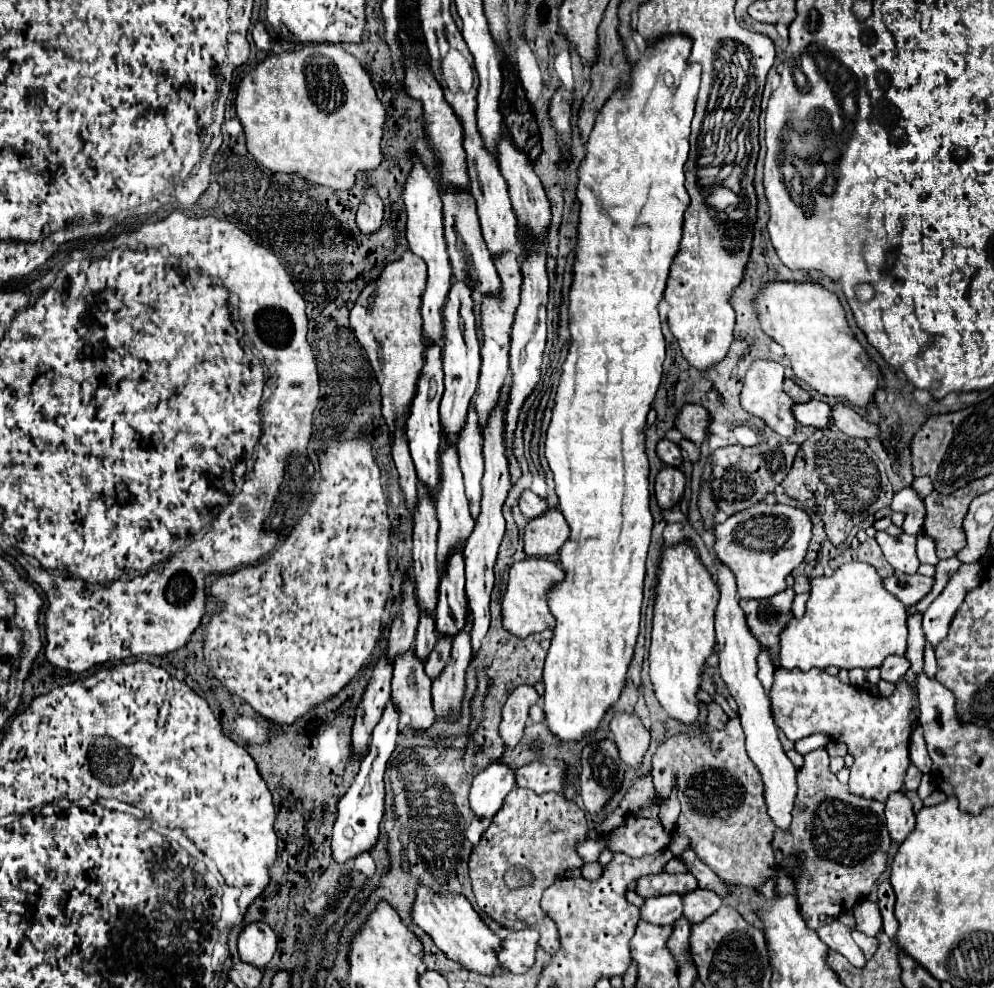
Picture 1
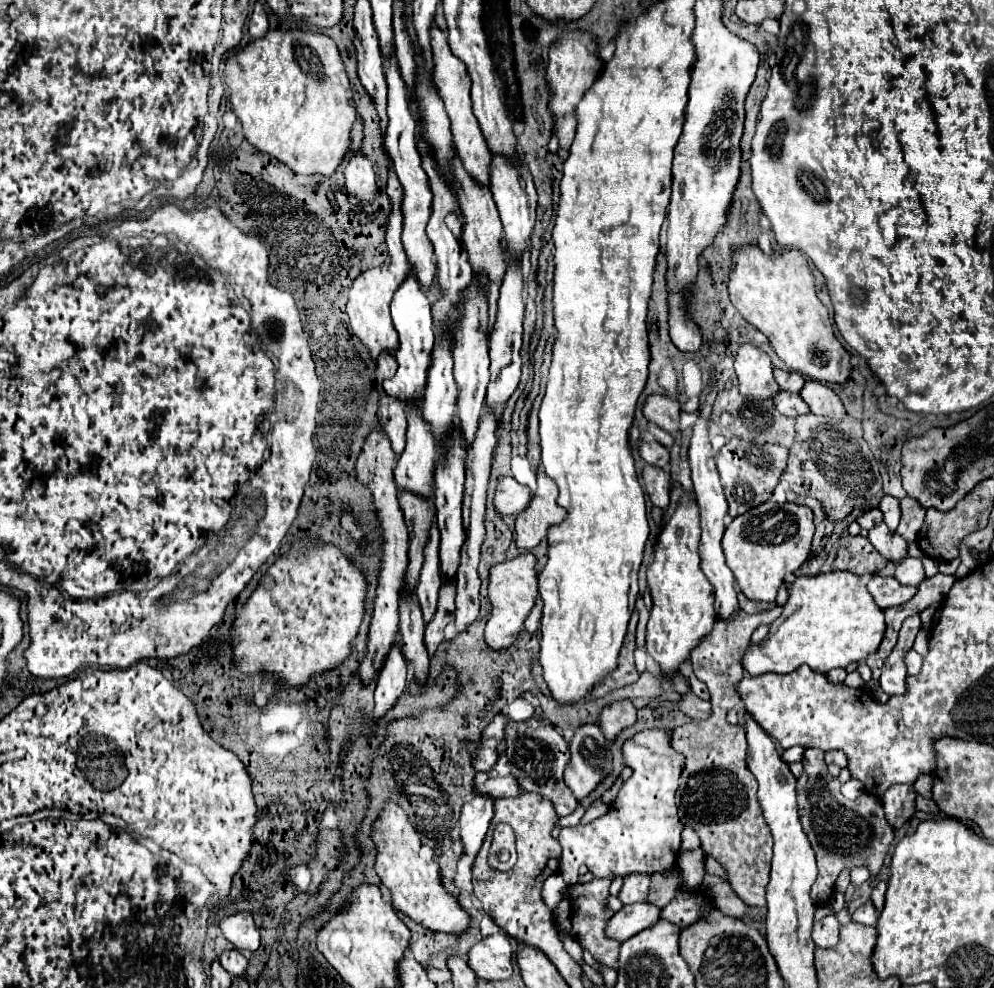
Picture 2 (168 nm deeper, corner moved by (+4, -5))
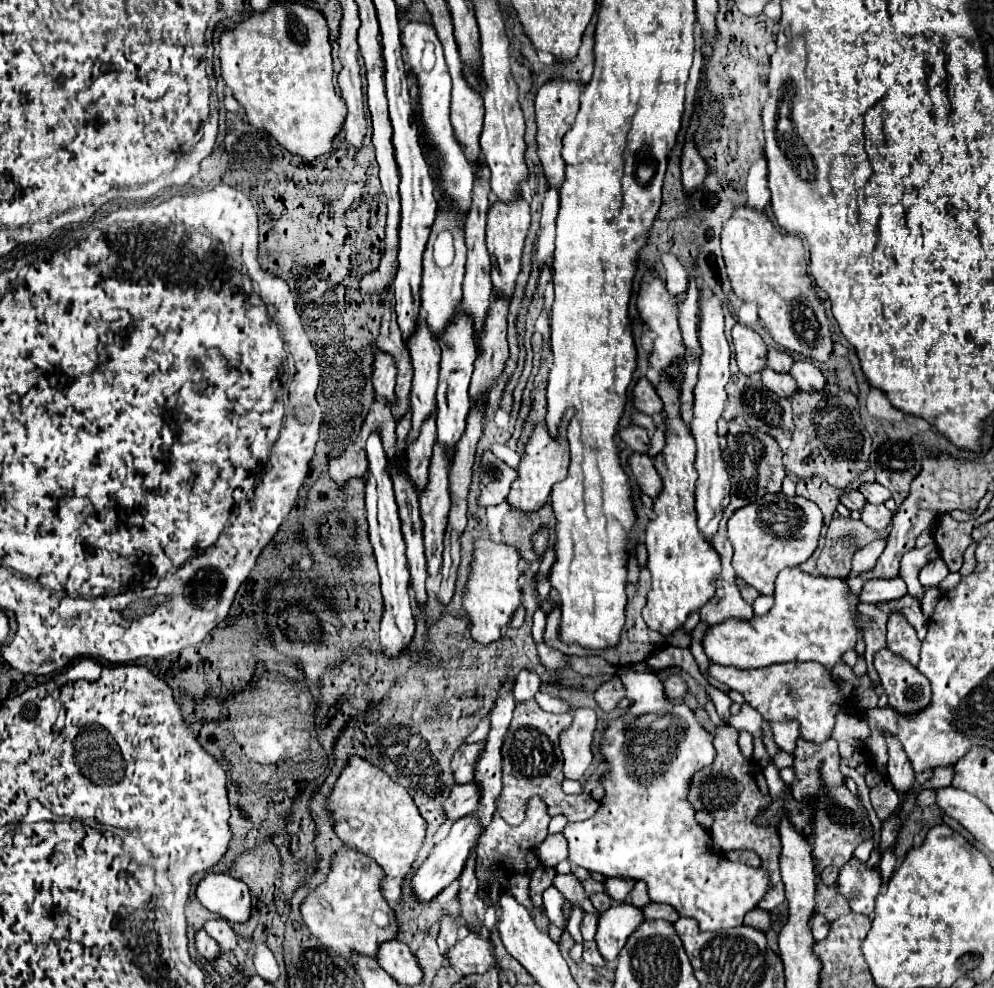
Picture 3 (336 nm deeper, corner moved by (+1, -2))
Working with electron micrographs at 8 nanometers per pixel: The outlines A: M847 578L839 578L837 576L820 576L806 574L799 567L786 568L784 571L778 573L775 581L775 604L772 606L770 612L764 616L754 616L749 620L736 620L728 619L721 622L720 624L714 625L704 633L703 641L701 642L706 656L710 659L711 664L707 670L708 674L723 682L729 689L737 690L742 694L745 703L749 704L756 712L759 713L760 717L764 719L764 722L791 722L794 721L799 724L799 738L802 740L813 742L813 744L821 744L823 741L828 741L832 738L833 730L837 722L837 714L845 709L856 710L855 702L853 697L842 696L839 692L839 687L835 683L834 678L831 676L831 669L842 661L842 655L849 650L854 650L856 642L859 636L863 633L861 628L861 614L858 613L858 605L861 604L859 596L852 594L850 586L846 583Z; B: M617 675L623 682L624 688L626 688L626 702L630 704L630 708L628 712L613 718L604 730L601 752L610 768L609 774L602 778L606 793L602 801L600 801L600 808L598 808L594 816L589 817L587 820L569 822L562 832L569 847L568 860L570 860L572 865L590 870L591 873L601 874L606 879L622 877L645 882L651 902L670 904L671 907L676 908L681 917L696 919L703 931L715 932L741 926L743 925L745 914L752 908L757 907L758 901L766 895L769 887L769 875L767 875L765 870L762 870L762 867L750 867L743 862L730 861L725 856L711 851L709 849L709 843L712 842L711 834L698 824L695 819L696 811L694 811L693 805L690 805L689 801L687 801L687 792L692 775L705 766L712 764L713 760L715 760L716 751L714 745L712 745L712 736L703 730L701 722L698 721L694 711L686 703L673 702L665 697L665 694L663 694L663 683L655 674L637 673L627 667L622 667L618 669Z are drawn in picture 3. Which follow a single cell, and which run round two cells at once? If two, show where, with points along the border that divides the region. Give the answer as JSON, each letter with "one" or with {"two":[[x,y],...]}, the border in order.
{"A":{"two":[[711,663],[747,669],[764,667],[774,663],[813,660],[819,662],[830,671]]},"B":"one"}

